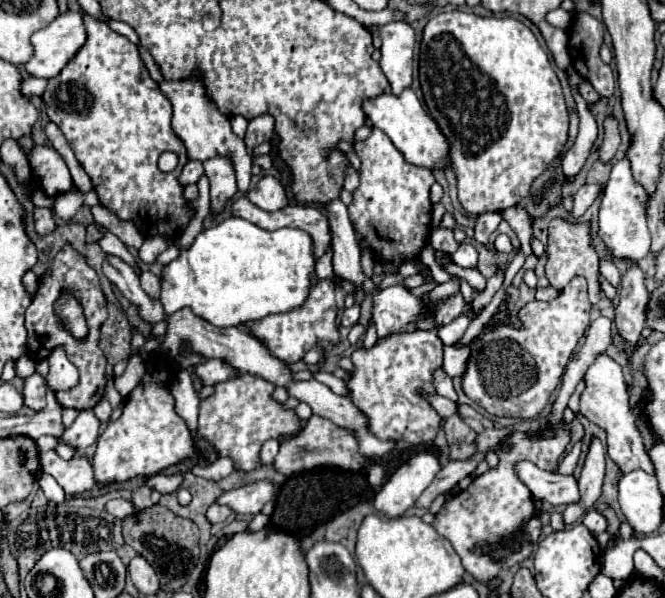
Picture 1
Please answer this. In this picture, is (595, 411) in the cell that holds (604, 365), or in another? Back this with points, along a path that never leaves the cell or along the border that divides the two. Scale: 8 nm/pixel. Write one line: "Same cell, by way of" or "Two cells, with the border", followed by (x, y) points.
Same cell, by way of (605, 389)

